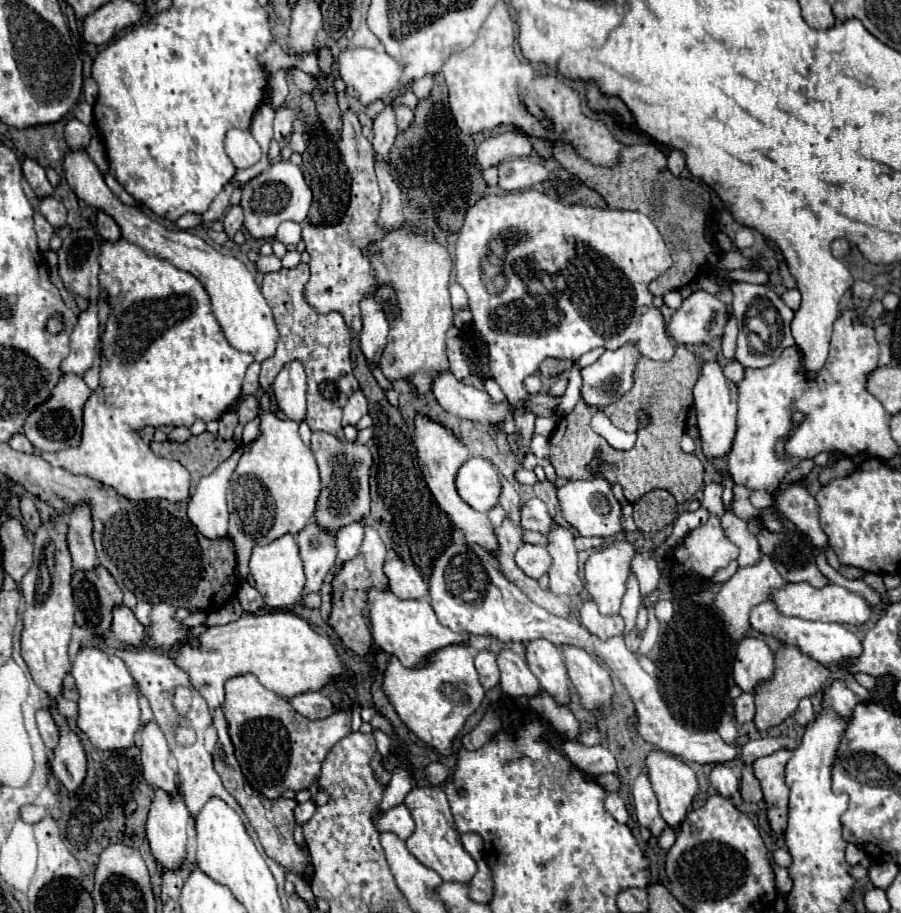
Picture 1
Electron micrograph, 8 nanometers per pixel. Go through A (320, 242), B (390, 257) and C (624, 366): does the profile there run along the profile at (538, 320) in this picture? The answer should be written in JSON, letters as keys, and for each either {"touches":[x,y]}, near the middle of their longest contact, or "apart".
{"A":"apart","B":{"touches":[452,263]},"C":{"touches":[627,343]}}

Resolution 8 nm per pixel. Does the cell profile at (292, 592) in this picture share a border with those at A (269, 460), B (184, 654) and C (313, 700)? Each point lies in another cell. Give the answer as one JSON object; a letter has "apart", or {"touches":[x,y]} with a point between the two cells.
{"A":{"touches":[265,545]},"B":{"touches":[276,609]},"C":"apart"}

